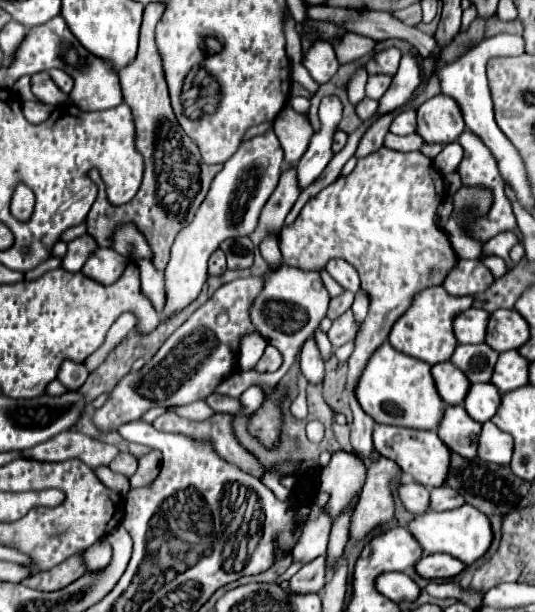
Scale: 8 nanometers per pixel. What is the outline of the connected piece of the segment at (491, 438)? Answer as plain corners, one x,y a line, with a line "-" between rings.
486,421
482,425
482,433
478,437
478,457
482,461
498,463
498,465
510,463
512,445
514,445
514,441
510,439
510,435
500,431
498,427
494,427
494,423

